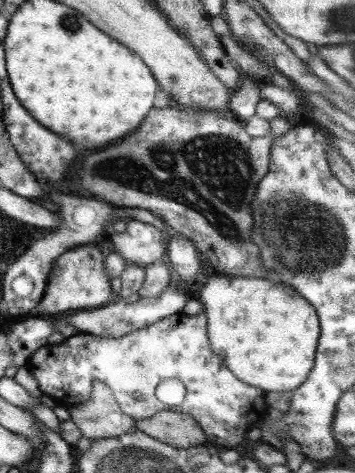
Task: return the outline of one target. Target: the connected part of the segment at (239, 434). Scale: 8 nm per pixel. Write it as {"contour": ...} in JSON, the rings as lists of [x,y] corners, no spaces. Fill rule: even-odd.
{"contour":[[[202,309],[197,315],[185,315],[182,312],[175,313],[165,319],[157,320],[153,325],[133,330],[123,337],[105,338],[78,332],[64,338],[59,345],[48,345],[39,347],[26,363],[27,371],[35,378],[40,392],[55,401],[57,406],[68,407],[87,401],[89,389],[93,383],[104,383],[112,393],[120,410],[134,420],[140,420],[161,410],[173,410],[174,412],[192,417],[199,430],[205,434],[207,441],[215,445],[225,447],[237,447],[247,435],[247,431],[252,428],[254,421],[263,419],[266,414],[267,405],[264,400],[262,389],[249,387],[235,379],[229,369],[225,369],[223,361],[213,355],[206,336],[206,317]],[[161,379],[178,379],[187,393],[185,399],[179,407],[167,407],[159,403],[153,397],[153,387]],[[133,393],[141,393],[141,400],[133,398]]]}

